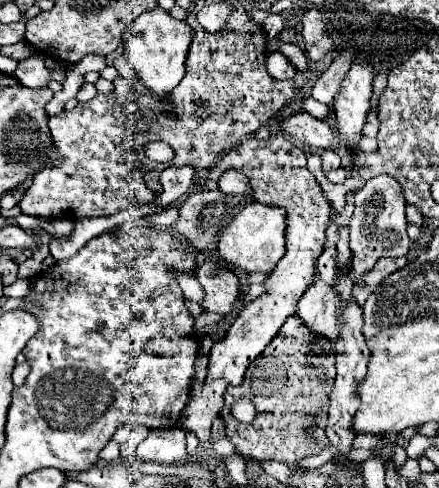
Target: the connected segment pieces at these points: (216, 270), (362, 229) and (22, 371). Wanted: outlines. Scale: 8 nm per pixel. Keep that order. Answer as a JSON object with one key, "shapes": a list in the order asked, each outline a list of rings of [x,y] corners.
{"shapes":[[[[207,261],[195,271],[195,277],[201,281],[205,289],[205,301],[203,301],[205,311],[213,311],[219,315],[227,315],[233,311],[235,301],[241,293],[237,273],[233,273],[221,263]]],[[[387,175],[369,179],[365,187],[355,193],[355,211],[349,229],[351,229],[351,241],[349,241],[351,269],[353,269],[353,281],[357,285],[363,285],[365,273],[373,269],[377,259],[407,255],[411,239],[407,237],[405,199],[399,181]]],[[[27,362],[17,364],[12,373],[13,384],[16,387],[22,386],[29,372],[30,372],[30,367]]]]}

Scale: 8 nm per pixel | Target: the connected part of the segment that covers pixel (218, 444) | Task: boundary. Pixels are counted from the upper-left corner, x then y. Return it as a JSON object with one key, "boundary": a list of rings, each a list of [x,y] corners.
{"boundary":[[[227,437],[215,441],[215,443],[213,443],[213,449],[215,449],[215,453],[217,453],[219,457],[231,457],[231,455],[237,455],[237,449],[229,443]]]}

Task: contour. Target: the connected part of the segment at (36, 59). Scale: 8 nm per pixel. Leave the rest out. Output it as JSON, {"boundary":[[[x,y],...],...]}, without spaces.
{"boundary":[[[33,53],[33,55],[25,57],[25,59],[21,59],[21,61],[17,63],[15,77],[17,77],[23,85],[27,85],[27,87],[31,87],[31,89],[41,89],[41,87],[45,87],[47,81],[51,81],[51,75],[49,75],[49,71],[47,71],[47,67],[45,67],[43,61],[45,61],[45,57],[39,55],[39,53]]]}

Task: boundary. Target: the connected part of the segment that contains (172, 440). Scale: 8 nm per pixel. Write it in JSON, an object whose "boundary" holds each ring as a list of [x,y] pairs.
{"boundary":[[[179,427],[151,429],[149,437],[137,447],[137,459],[165,465],[183,463],[187,459],[185,433]]]}

